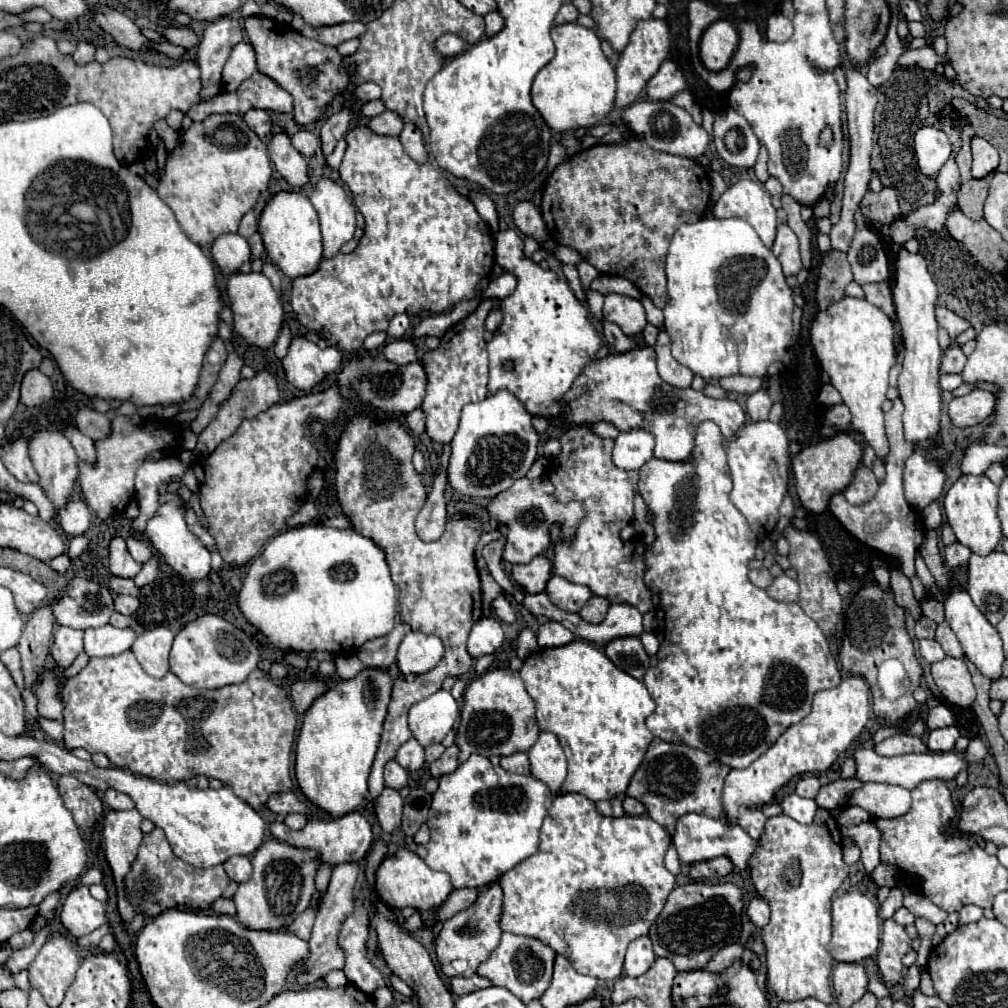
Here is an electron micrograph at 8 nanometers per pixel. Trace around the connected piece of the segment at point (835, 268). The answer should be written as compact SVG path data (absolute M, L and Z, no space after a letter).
M829 250L823 256L819 280L817 280L817 304L825 310L829 304L839 302L845 296L845 286L853 280L851 266L847 262L847 254L839 250Z

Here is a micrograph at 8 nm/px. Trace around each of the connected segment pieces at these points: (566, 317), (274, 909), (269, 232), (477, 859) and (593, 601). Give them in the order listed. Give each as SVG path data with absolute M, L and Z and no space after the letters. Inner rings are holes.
M503 230L495 234L495 264L505 272L511 272L517 278L517 288L511 296L503 298L497 306L503 312L503 322L493 334L493 340L487 344L489 352L489 394L507 390L517 396L525 410L531 416L551 418L561 410L561 400L565 392L573 386L575 378L593 362L597 350L601 348L601 334L593 326L587 306L583 306L573 290L561 280L553 270L545 270L535 264L531 258L523 256L524 241L515 230ZM513 362L511 370L505 370L503 364Z
M267 840L253 854L253 876L239 884L233 896L237 920L249 930L281 930L309 906L315 894L315 870L321 864L321 854L309 848L297 848L287 842Z
M277 192L265 204L259 220L257 230L263 236L265 250L275 266L283 270L289 278L297 278L303 274L311 274L315 266L321 262L321 230L319 220L313 204L303 192Z
M471 754L455 772L439 778L439 788L433 794L427 816L427 826L431 830L425 856L427 866L431 870L447 872L453 888L481 888L499 880L507 870L515 868L519 862L527 860L539 850L541 824L553 798L555 794L549 790L549 786L535 776L509 774L501 766L493 766L485 756Z
M591 596L589 602L579 610L579 616L581 616L585 622L599 624L599 622L603 622L603 618L605 618L605 614L607 614L607 608L609 608L609 602L607 602L605 598Z

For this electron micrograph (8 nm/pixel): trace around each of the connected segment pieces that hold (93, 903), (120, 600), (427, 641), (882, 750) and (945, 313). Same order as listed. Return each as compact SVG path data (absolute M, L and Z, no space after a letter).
M79 886L67 894L61 906L61 924L71 936L85 936L105 922L105 904L95 900L87 886Z
M115 596L115 610L121 614L135 614L139 600L135 596Z
M409 632L397 648L397 668L401 674L423 674L443 658L443 642L423 632Z
M897 734L875 744L875 752L881 756L897 756L907 752L927 752L927 746L921 738L915 738L909 734Z
M937 306L935 312L937 312L937 322L939 322L939 326L943 326L943 328L949 332L951 338L955 338L957 334L961 334L961 332L965 332L965 330L969 328L969 322L967 322L967 320L959 318L955 312L951 312L951 310L947 310L947 308Z

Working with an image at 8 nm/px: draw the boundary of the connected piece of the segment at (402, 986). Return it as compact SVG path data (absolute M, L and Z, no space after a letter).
M391 974L391 976L389 976L389 984L391 984L391 988L393 988L393 990L397 990L399 994L409 996L409 998L413 996L413 990L411 990L411 988L409 988L409 986L407 986L407 984L405 984L405 982L399 978L399 976Z

